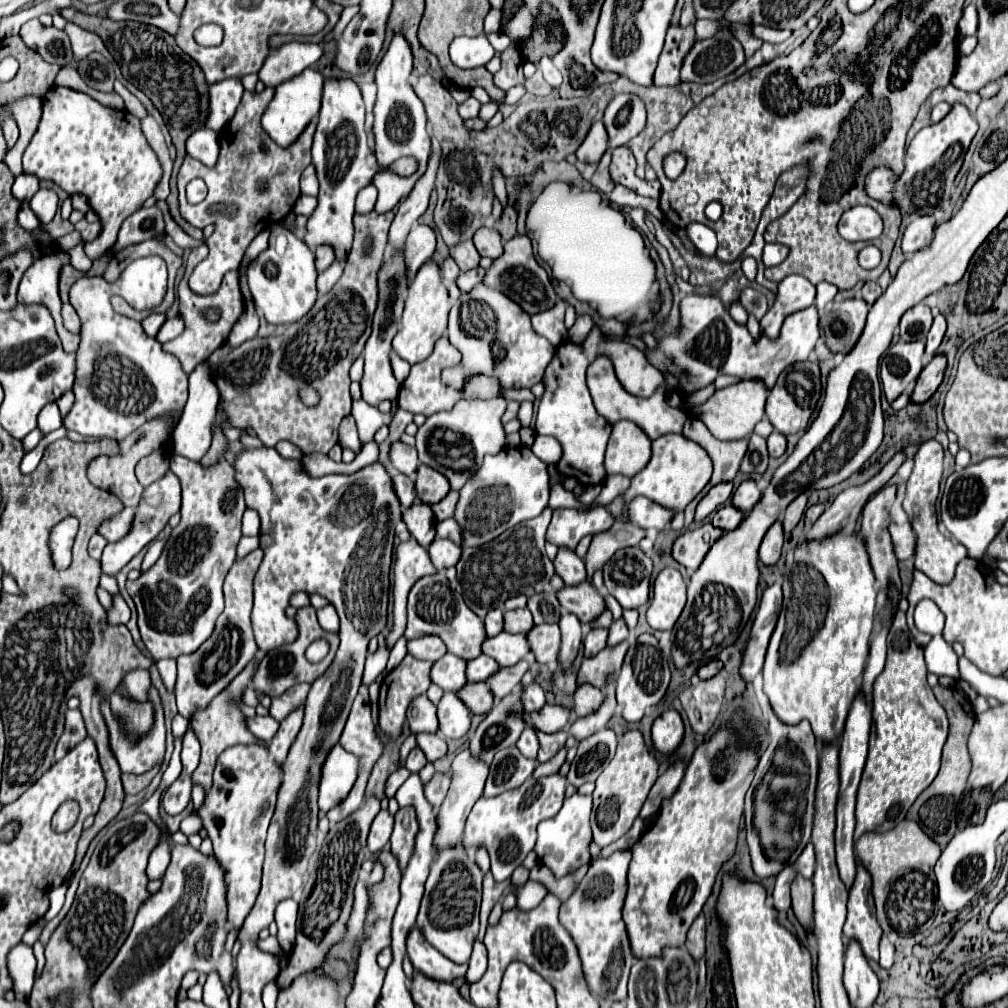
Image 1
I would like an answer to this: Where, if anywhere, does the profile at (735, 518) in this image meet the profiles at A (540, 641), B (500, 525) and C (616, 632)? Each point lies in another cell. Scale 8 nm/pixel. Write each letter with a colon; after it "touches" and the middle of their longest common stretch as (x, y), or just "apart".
A: apart
B: apart
C: apart

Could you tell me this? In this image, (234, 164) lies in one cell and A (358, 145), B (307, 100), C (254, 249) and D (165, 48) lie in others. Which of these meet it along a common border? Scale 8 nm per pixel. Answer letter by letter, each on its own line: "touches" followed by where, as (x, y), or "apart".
A: touches (312, 140)
B: touches (270, 135)
C: touches (250, 243)
D: touches (181, 164)

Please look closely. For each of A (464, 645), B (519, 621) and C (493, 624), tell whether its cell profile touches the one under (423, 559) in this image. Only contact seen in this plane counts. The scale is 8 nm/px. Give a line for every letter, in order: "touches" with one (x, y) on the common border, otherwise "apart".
A: touches (407, 599)
B: apart
C: apart

